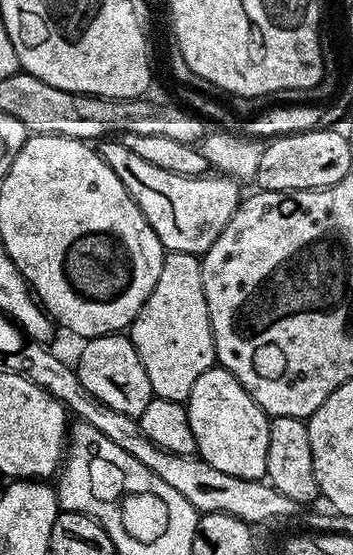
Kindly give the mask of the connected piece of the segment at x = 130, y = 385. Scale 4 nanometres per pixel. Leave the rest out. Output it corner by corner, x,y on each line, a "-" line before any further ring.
129,335
91,336
83,344
86,345
78,356
76,371
84,390
96,394
104,406
112,406
112,410
120,410
120,414
141,417
155,394
148,382
148,374
144,374
144,362
140,362
140,354
136,354
136,346

